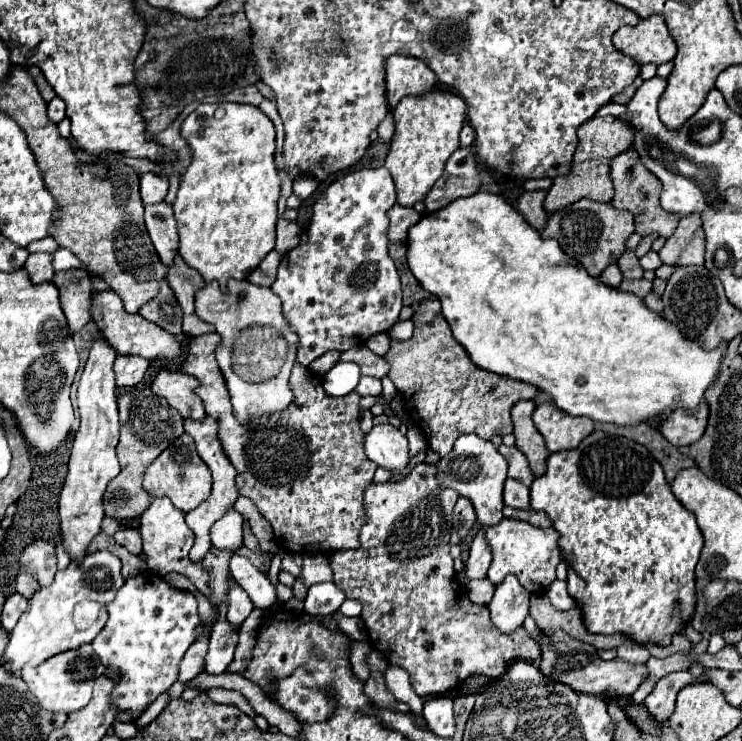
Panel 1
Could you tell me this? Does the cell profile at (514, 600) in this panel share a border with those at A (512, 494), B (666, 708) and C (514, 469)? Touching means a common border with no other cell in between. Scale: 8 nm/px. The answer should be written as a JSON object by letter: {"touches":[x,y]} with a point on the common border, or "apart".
{"A":"apart","B":"apart","C":"apart"}

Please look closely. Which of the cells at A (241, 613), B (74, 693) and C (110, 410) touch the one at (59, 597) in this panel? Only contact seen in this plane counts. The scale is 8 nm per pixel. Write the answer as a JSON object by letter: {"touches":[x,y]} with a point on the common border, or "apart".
{"A":"apart","B":{"touches":[52,656]},"C":{"touches":[80,560]}}

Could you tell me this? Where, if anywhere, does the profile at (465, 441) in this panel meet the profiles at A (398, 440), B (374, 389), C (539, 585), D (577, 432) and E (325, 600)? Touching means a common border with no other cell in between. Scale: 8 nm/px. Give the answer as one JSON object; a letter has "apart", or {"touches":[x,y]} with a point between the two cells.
{"A":"apart","B":"apart","C":{"touches":[494,524]},"D":"apart","E":"apart"}

